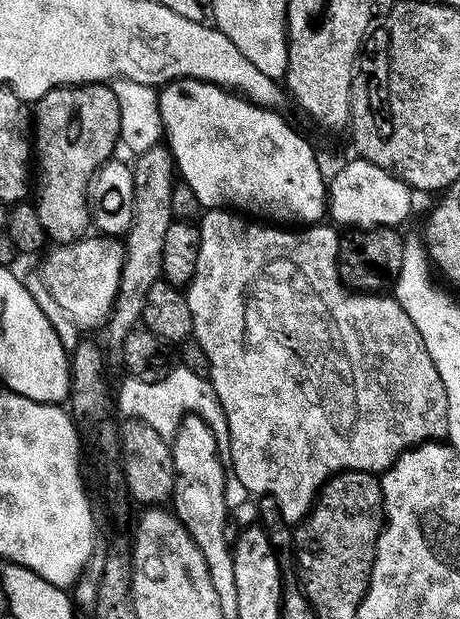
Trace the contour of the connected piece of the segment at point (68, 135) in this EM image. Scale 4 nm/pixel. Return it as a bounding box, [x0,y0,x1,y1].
[35,83,121,243]

